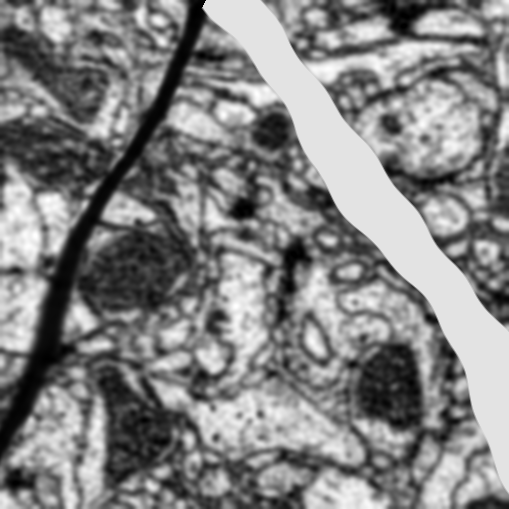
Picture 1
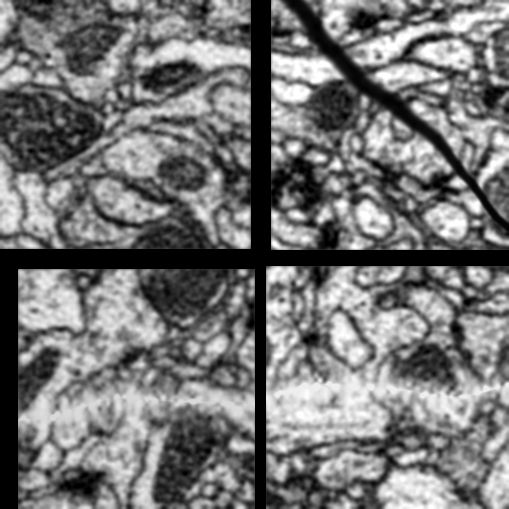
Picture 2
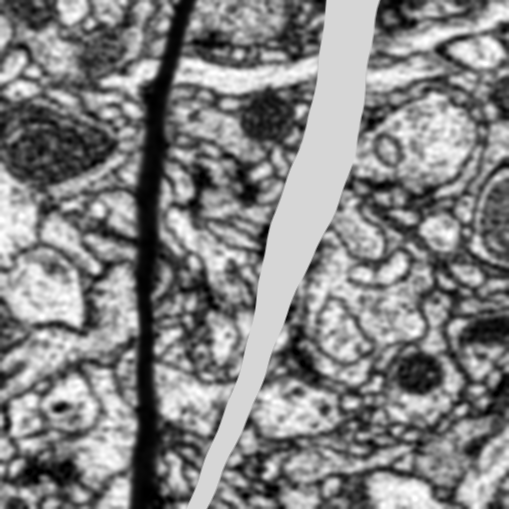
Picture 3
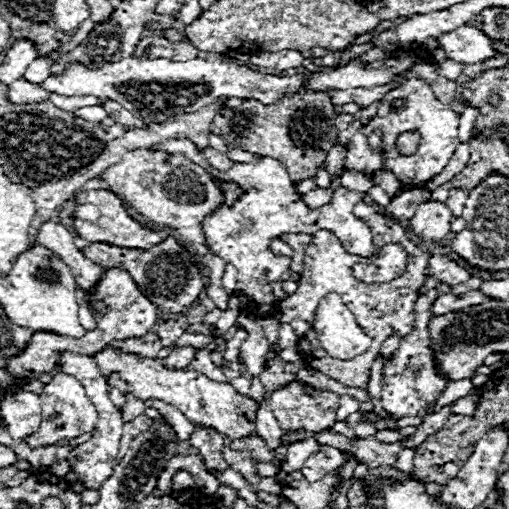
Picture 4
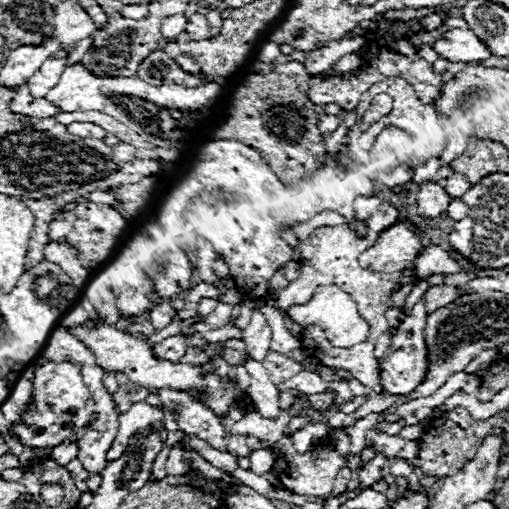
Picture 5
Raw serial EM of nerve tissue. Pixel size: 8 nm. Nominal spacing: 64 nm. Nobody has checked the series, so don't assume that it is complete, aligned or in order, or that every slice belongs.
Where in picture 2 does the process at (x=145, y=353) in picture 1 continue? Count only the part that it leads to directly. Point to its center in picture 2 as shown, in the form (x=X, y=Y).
(x=191, y=348)

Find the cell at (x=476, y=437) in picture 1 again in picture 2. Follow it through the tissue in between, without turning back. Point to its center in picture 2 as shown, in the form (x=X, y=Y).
(x=508, y=471)

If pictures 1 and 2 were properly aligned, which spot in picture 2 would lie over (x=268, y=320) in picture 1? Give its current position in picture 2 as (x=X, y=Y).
(x=296, y=322)

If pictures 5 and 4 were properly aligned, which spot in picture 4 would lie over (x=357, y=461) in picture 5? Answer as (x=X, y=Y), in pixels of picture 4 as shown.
(x=354, y=471)

